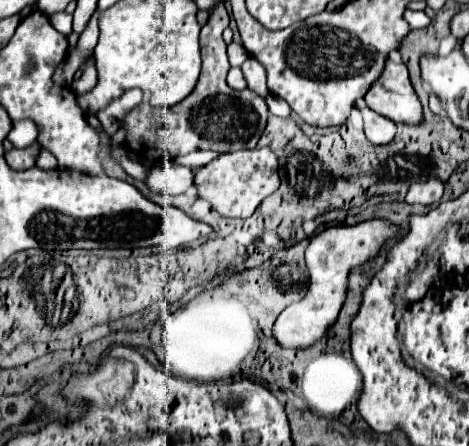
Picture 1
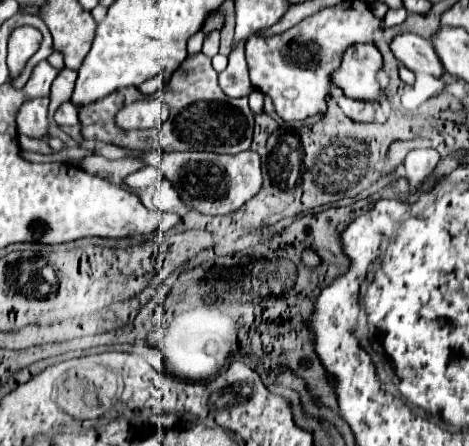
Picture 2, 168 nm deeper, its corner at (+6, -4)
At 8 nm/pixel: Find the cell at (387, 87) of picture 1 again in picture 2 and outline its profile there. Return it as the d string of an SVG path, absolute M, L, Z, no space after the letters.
M356 43L346 49L338 71L334 71L334 87L352 99L378 99L380 85L376 71L382 69L382 55L370 43Z

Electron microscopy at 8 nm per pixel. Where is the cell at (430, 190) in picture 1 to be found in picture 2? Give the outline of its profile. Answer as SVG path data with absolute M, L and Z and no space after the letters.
M412 149L406 155L404 169L412 191L418 191L426 183L428 173L436 167L438 161L440 161L440 155L434 149Z

